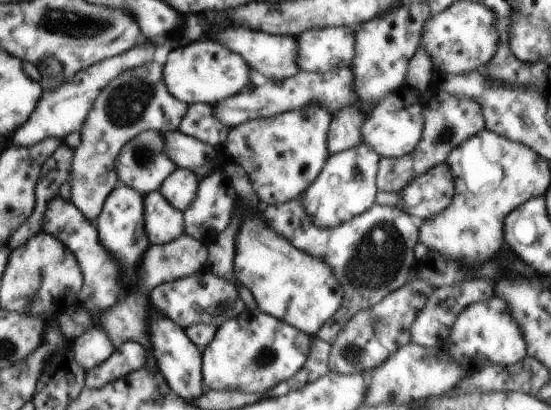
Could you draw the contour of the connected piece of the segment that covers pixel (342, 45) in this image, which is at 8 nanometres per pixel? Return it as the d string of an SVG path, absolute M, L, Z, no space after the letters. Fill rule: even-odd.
M325 27L304 31L296 37L300 43L300 68L306 72L330 73L334 70L351 68L355 61L356 31L351 27Z

